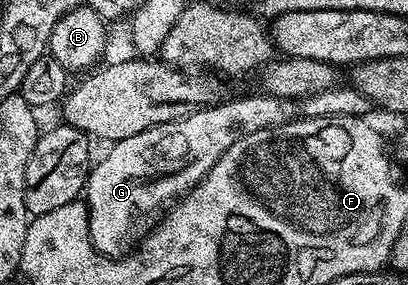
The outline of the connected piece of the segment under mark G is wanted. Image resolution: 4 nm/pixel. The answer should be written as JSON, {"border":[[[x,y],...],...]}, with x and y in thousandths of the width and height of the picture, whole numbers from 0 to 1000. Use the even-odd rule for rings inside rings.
{"border":[[[630,333],[583,337],[576,351],[554,344],[539,365],[488,379],[439,421],[324,470],[324,484],[277,495],[262,516],[270,523],[260,551],[223,586],[206,663],[221,842],[230,867],[272,905],[311,895],[331,867],[328,828],[350,825],[358,768],[397,726],[424,719],[500,632],[559,512],[608,470],[627,470],[627,456],[684,449],[723,418],[723,354],[701,351],[694,337]]]}

